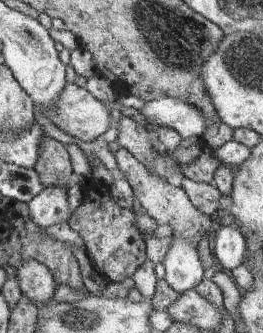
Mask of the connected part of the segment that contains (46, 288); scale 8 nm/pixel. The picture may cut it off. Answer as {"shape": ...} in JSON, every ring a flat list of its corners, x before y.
{"shape":[[26,261,17,269,17,278,23,294,38,306,53,299,57,282,44,263]]}

